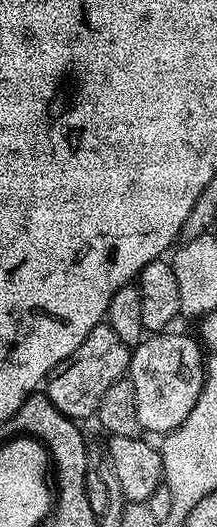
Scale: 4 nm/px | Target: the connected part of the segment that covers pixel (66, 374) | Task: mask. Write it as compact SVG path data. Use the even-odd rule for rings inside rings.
M106 321L96 325L93 333L89 333L89 337L85 337L85 341L81 341L81 345L77 345L77 349L73 349L73 353L69 353L69 357L65 357L65 361L56 365L47 376L45 393L49 401L73 420L84 421L90 415L92 418L98 412L101 397L105 397L109 385L128 374L132 348L129 343L127 347L127 341L124 336L113 333Z

